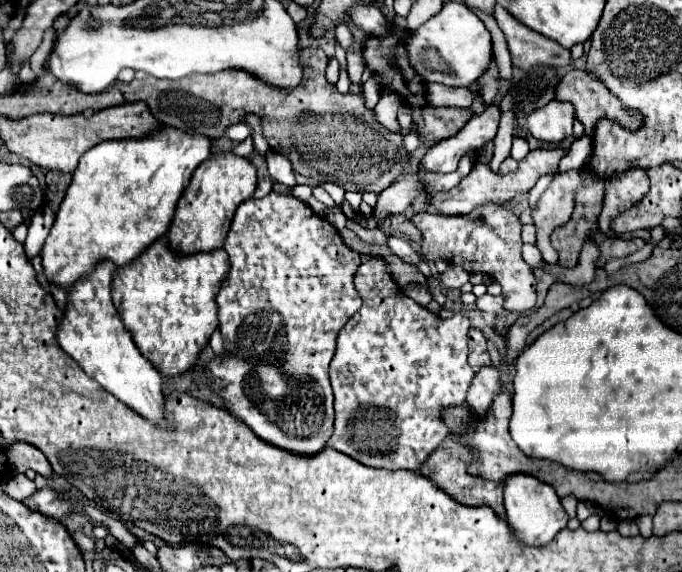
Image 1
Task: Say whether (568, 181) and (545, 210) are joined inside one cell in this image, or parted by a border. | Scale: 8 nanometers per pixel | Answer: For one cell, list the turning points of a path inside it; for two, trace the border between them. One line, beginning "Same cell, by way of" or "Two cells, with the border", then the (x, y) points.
Same cell, by way of (556, 189), (553, 199)

